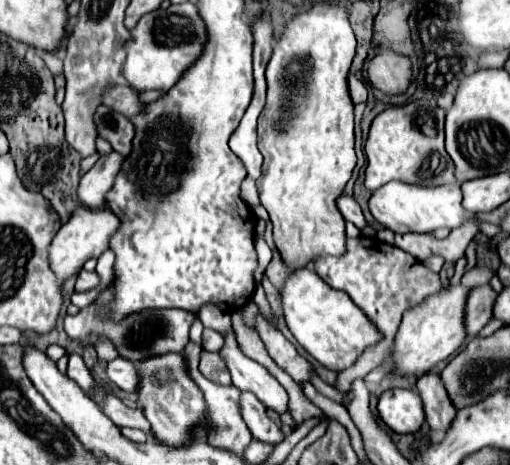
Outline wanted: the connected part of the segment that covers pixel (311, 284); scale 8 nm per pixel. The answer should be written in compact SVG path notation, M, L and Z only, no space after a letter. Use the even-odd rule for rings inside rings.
M300 268L290 274L282 288L282 308L286 326L292 330L298 344L324 368L334 372L350 368L368 346L374 346L374 342L382 338L380 330L350 296L330 288L312 268Z

